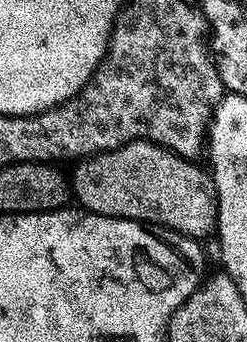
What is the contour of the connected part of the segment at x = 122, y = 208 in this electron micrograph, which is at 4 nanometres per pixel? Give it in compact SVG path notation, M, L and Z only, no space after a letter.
M130 142L116 150L106 150L103 154L92 154L84 158L69 178L69 186L80 207L92 210L101 216L131 218L135 222L150 224L155 228L176 230L188 238L203 240L206 234L214 235L219 221L219 202L215 199L215 184L206 169L199 167L198 161L183 158L158 146L155 142Z

